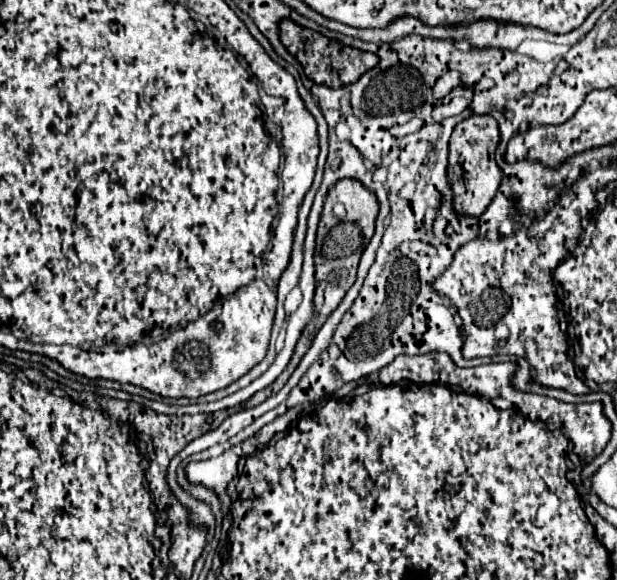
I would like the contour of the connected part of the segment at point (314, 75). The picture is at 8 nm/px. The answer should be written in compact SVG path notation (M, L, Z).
M284 19L280 23L280 41L288 49L288 53L300 61L300 65L304 67L304 73L310 81L314 81L318 85L332 87L332 89L356 83L366 71L370 71L378 63L378 57L374 53L346 47L338 41L330 41L328 37L324 37L312 29L304 29L290 19Z

